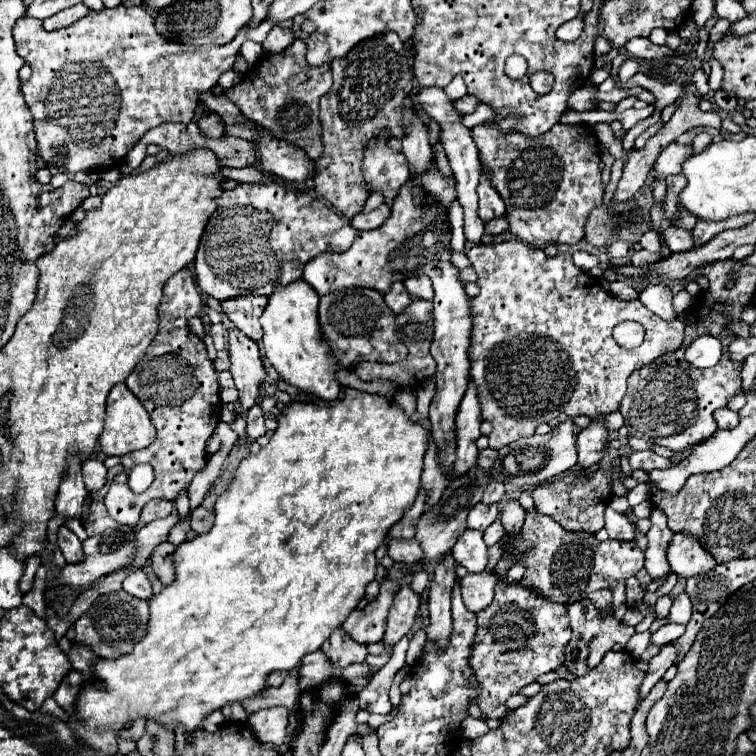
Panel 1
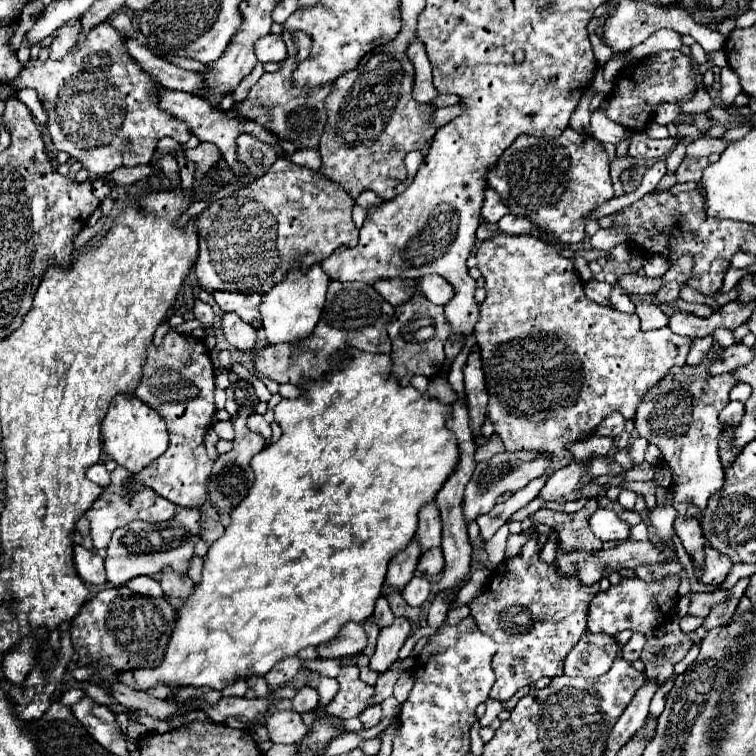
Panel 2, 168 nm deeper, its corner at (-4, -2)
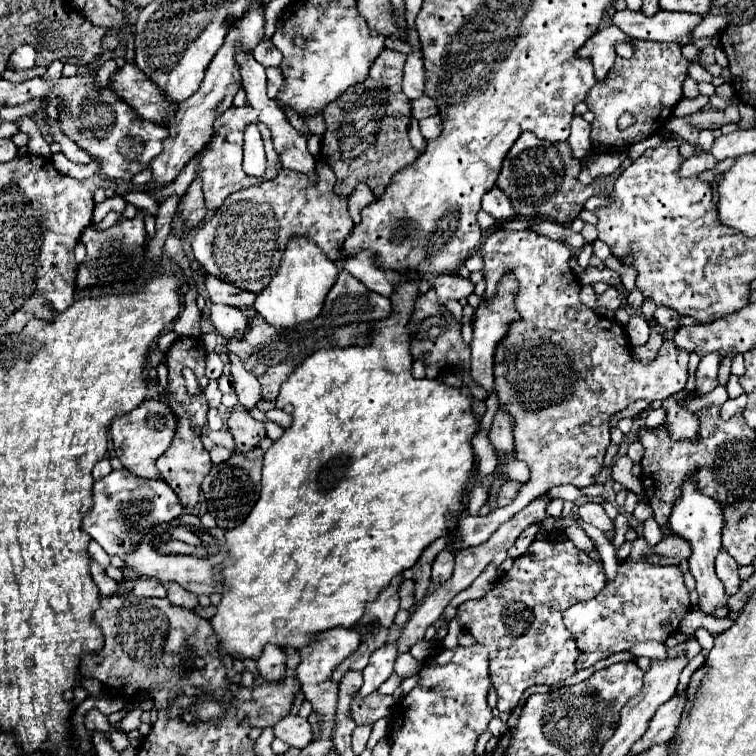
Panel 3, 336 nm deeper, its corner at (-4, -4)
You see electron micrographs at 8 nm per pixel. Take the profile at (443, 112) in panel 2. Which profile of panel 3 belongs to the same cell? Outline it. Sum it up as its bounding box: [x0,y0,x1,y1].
[420,114,442,140]

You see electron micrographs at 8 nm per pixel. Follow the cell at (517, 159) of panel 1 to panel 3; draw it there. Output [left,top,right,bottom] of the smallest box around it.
[496,132,608,224]

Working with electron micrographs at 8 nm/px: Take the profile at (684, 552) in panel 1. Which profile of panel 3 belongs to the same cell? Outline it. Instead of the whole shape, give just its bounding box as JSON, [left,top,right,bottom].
[716,550,740,594]

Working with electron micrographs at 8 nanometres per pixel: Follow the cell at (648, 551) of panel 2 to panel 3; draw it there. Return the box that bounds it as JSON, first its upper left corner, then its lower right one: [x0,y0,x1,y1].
[652,536,688,560]

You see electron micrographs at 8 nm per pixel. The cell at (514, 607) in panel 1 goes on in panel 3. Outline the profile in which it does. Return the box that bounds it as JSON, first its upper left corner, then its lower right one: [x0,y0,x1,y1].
[458,540,606,712]

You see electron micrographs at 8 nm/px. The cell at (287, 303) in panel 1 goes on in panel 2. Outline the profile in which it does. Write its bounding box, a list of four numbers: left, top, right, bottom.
[260,262,328,344]

